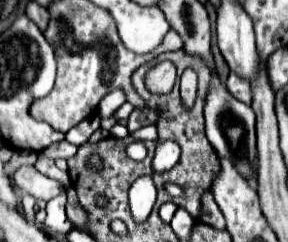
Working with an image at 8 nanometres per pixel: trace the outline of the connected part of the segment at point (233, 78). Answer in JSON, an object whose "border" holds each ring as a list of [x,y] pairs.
{"border":[[[230,73],[228,81],[226,81],[226,87],[228,87],[228,91],[230,91],[238,101],[242,101],[242,103],[246,103],[246,105],[252,103],[252,91],[250,91],[250,85],[248,85],[244,79],[240,79],[238,75]]]}

